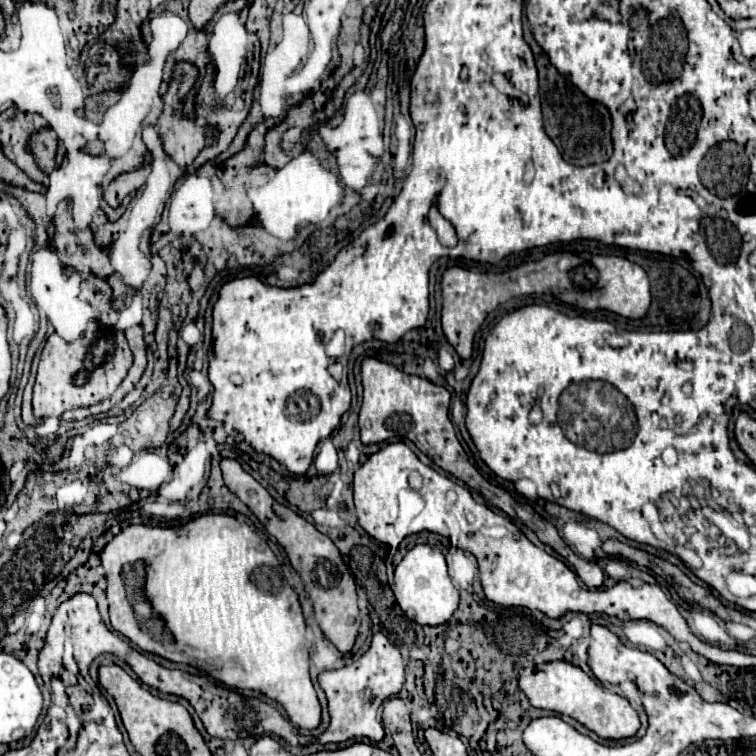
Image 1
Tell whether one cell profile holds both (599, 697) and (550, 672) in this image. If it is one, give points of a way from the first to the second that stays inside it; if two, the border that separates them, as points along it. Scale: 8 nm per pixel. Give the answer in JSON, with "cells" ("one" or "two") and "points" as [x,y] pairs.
{"cells":"one","points":[[558,682]]}

